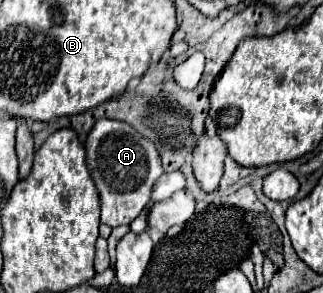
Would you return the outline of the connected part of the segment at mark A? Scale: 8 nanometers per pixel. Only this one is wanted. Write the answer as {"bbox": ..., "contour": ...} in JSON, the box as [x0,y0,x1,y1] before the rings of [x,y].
{"bbox":[86,119,162,227],"contour":[[[98,119],[86,139],[86,161],[100,193],[102,223],[110,227],[130,225],[150,203],[152,185],[162,175],[160,155],[146,137],[116,119]]]}

